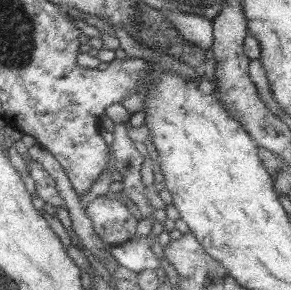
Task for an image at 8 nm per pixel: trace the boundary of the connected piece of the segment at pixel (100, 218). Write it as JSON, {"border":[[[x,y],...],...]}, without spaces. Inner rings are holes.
{"border":[[[95,197],[87,203],[84,212],[91,220],[95,234],[107,247],[125,243],[135,234],[135,218],[115,198]]]}

